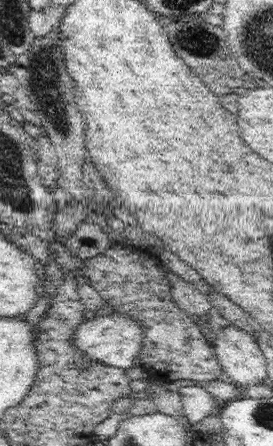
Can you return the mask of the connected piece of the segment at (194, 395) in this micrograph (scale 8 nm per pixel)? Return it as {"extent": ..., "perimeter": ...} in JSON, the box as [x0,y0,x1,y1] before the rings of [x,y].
{"extent":[178,386,215,425],"perimeter":[[[185,386],[179,389],[178,393],[191,425],[195,425],[197,422],[202,423],[204,418],[213,414],[213,410],[215,410],[214,397],[209,393],[207,387]]]}

